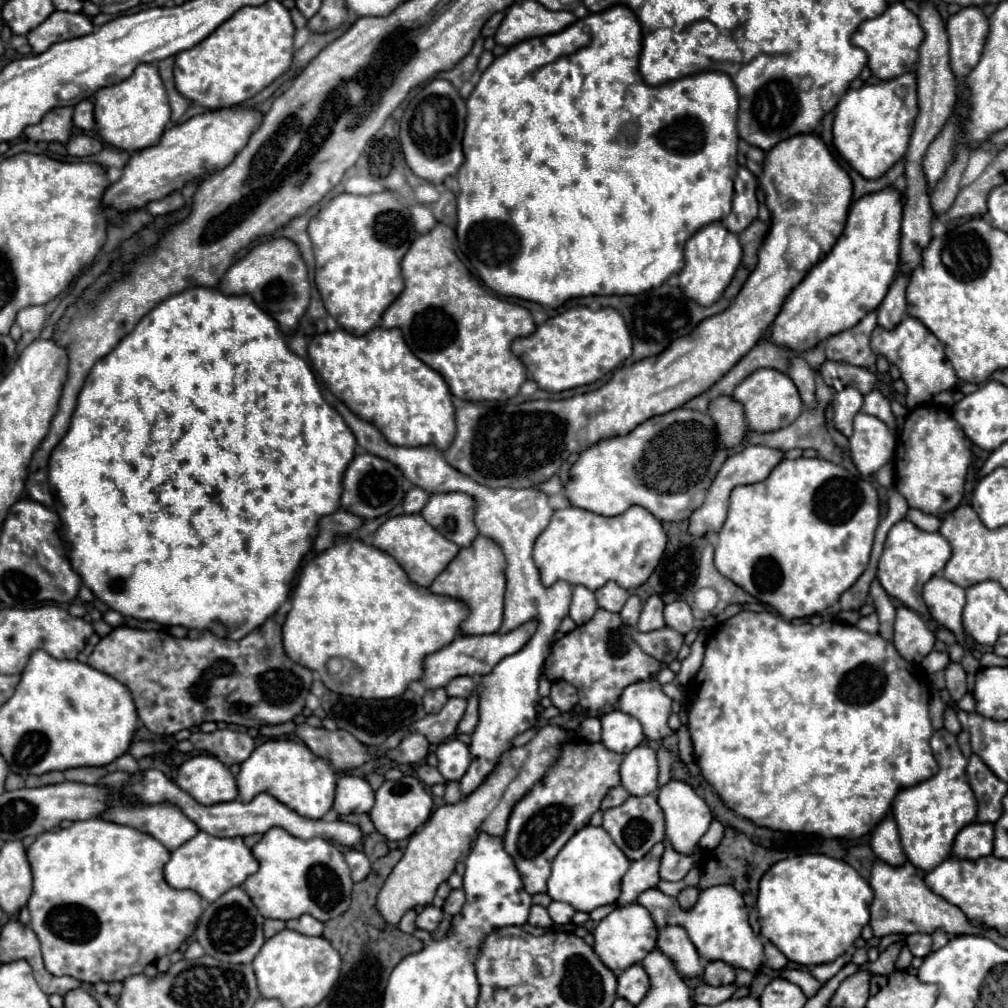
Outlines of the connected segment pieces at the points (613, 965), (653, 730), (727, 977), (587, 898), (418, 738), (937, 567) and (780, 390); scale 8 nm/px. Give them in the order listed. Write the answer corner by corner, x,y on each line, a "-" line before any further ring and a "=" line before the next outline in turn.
640,903
616,905
610,915
606,915
594,929
594,949
612,971
628,969
634,963
640,963
654,947
658,939
658,929
652,921
652,915
=
656,679
628,685
618,701
618,709
636,717
642,723
648,739
664,739
672,733
668,727
672,699
662,691
=
708,961
704,967
704,981
708,985
730,985
736,981
736,969
724,961
=
586,825
570,837
552,861
552,875
548,879
548,895
554,901
572,905
576,911
590,913
600,905
614,905
620,895
620,883
630,867
630,859
614,845
602,827
=
412,733
412,735
404,737
400,741
400,745
388,753
388,757
397,764
416,765
426,759
428,747
430,747
430,743
426,741
424,735
=
902,519
888,531
884,553
878,563
878,579
890,597
898,599
902,605
908,605
910,609
924,615
928,609
922,601
922,587
930,577
938,575
944,569
950,555
952,549
938,531
928,533
918,529
912,521
=
778,369
754,371
734,389
732,397
736,397
736,401
744,405
748,425
752,425
752,429
760,429
760,433
768,429
782,429
784,425
790,425
792,421
796,421
796,417
802,413
802,399
794,381

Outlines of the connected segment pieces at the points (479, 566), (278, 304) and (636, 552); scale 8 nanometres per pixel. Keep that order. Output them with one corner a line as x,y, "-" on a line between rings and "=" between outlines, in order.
476,537
470,547
462,547
454,561
432,581
430,591
448,595
468,605
470,615
460,625
460,635
484,635
500,629
504,611
504,555
488,537
=
278,237
266,243
260,243
248,251
246,257
236,261
226,275
220,279
218,289
222,293
248,293
264,309
272,315
284,333
290,333
310,305
310,281
308,267
292,239
=
570,505
552,513
548,527
534,543
534,563
544,587
566,581
568,585
584,585
596,591
608,581
616,581
624,589
636,589
652,575
664,549
666,533
660,521
640,505
616,517
596,515

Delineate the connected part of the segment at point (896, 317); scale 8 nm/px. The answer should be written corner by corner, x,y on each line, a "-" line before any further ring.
898,275
886,299
878,307
878,325
886,331
894,329
906,317
906,299
904,299
906,285
908,285
908,277

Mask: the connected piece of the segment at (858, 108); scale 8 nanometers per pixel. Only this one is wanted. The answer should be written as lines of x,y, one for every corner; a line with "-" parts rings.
904,73
890,81
850,89
836,107
832,129
834,147
840,157
864,179
878,179
906,155
916,113
918,103
914,73

